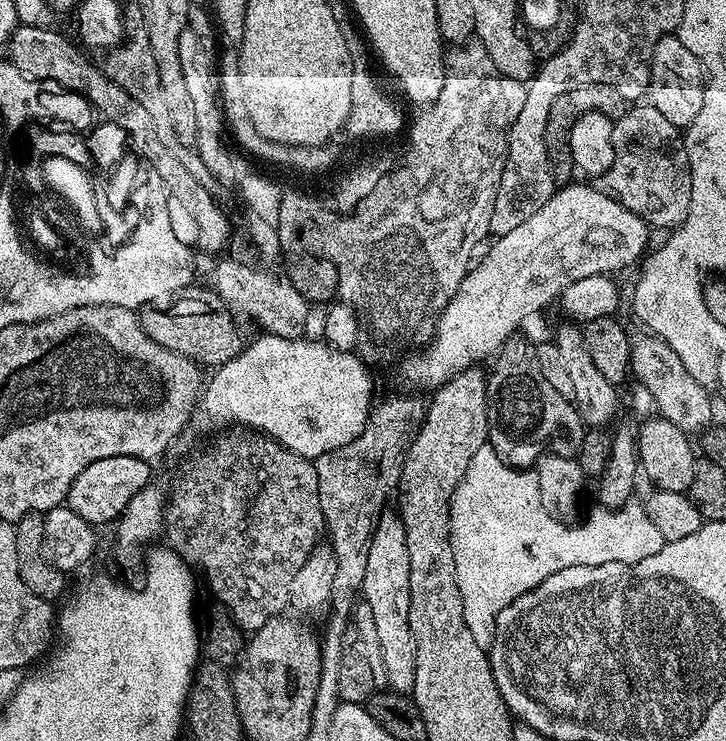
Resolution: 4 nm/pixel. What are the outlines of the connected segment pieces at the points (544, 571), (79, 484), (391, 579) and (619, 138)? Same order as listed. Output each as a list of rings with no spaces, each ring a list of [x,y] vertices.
[[[486,443],[474,454],[462,482],[452,495],[452,549],[454,550],[454,572],[458,578],[458,590],[462,594],[462,610],[466,626],[474,636],[474,642],[485,650],[491,649],[496,638],[496,620],[500,611],[522,594],[536,588],[550,574],[570,566],[602,566],[606,562],[619,564],[637,564],[650,554],[662,550],[664,539],[658,534],[658,526],[652,524],[648,509],[643,503],[629,502],[623,508],[615,510],[596,506],[585,524],[577,528],[567,528],[561,517],[553,514],[544,503],[535,471],[521,470],[504,459],[501,453]]]
[[[133,456],[98,458],[98,462],[92,462],[86,466],[86,470],[82,470],[82,474],[78,474],[78,478],[74,478],[68,491],[66,507],[74,510],[78,518],[86,518],[90,525],[111,525],[119,521],[136,497],[151,485],[148,483],[152,480],[152,467],[149,461]]]
[[[395,511],[380,513],[376,532],[370,542],[370,554],[366,558],[366,578],[362,589],[363,603],[370,606],[374,614],[374,626],[378,629],[378,646],[382,646],[382,676],[388,679],[387,687],[394,692],[411,693],[416,673],[416,643],[410,630],[410,550],[406,550],[406,530]]]
[[[642,102],[629,107],[628,112],[613,123],[611,138],[615,150],[614,165],[602,178],[602,186],[608,196],[647,220],[653,229],[671,230],[678,227],[690,210],[690,170],[681,131],[667,121],[657,107]]]

